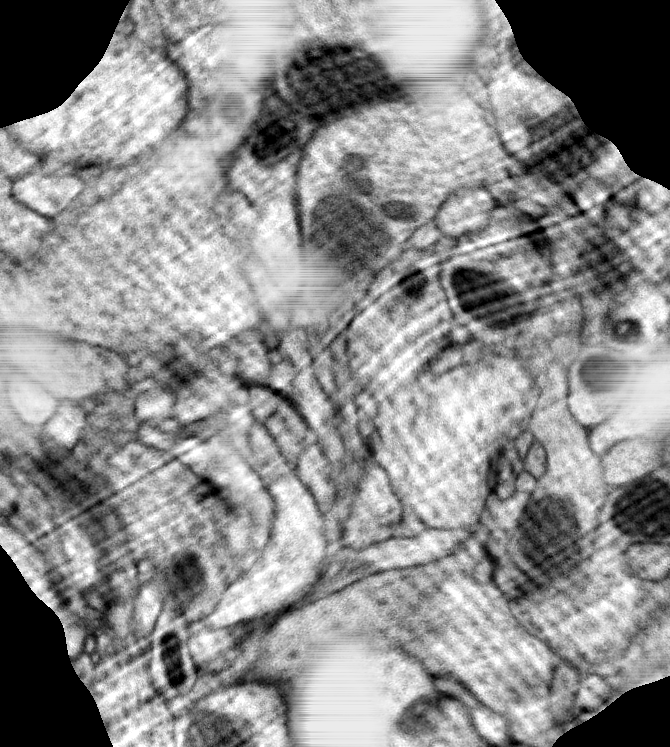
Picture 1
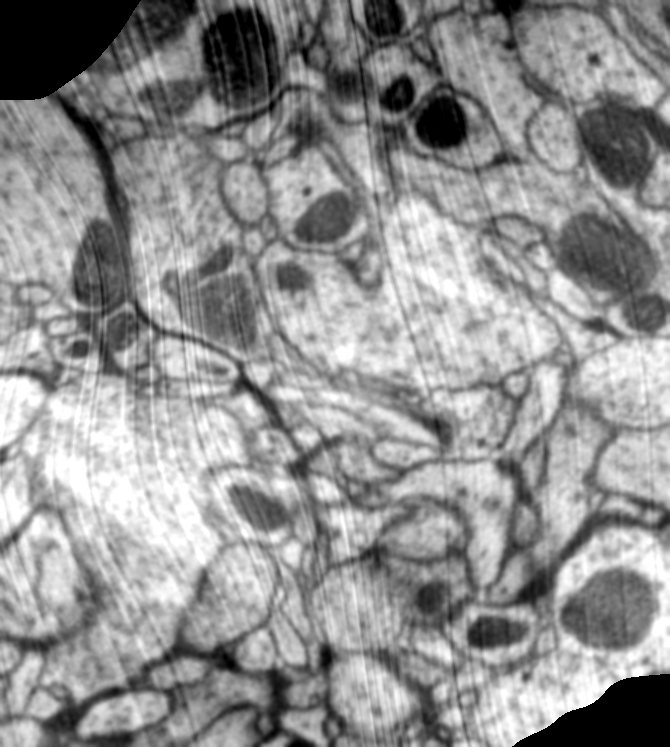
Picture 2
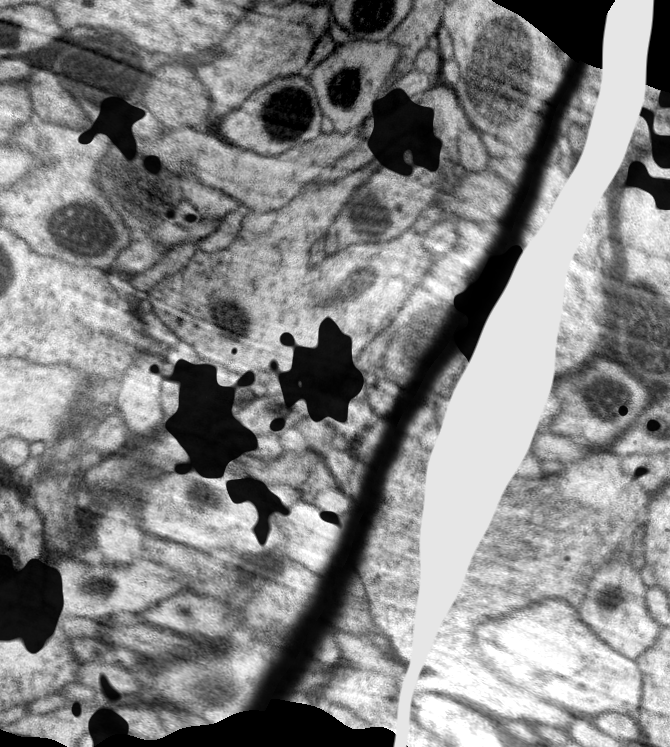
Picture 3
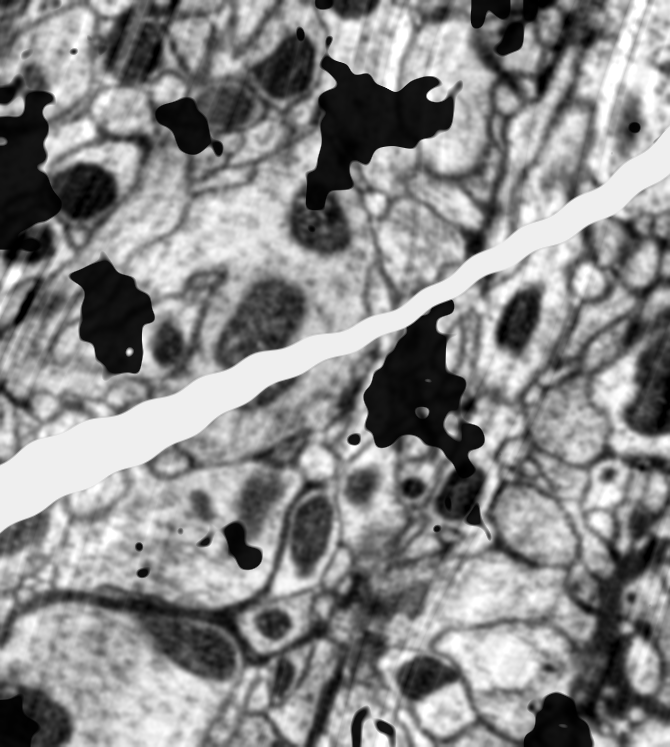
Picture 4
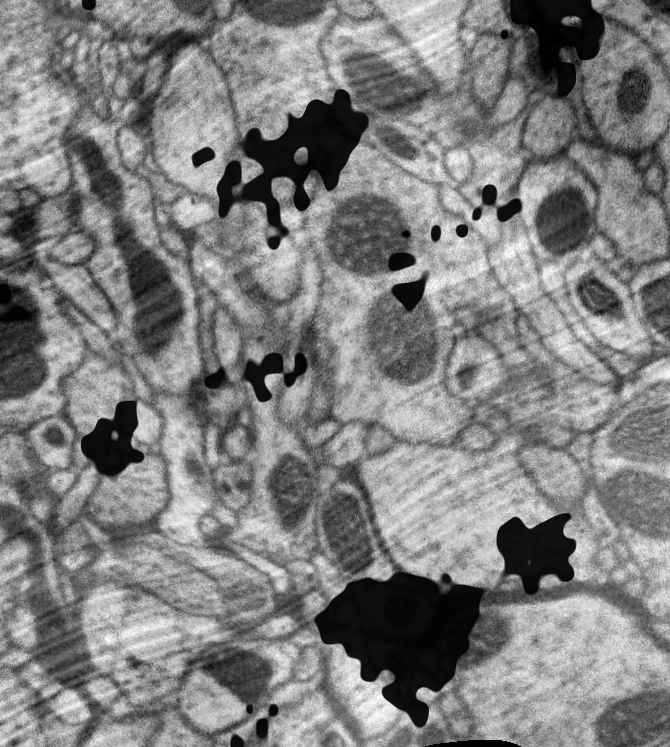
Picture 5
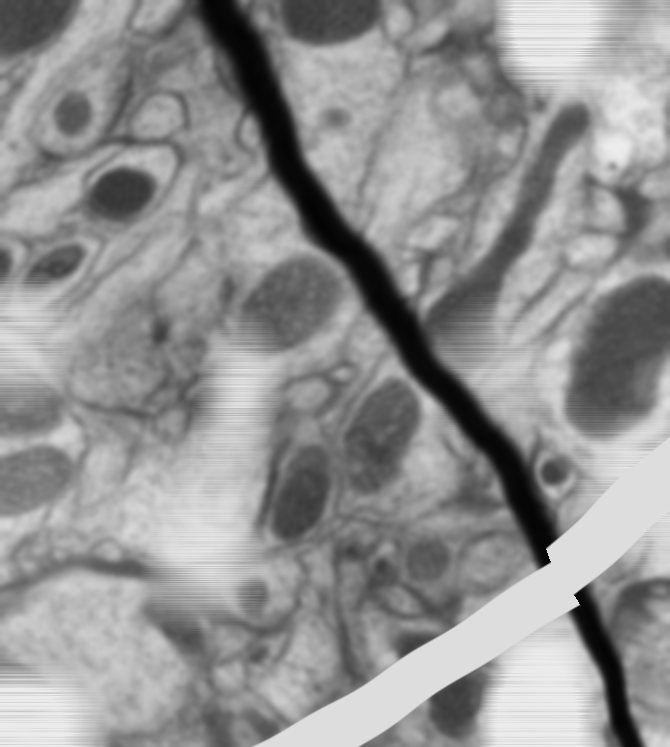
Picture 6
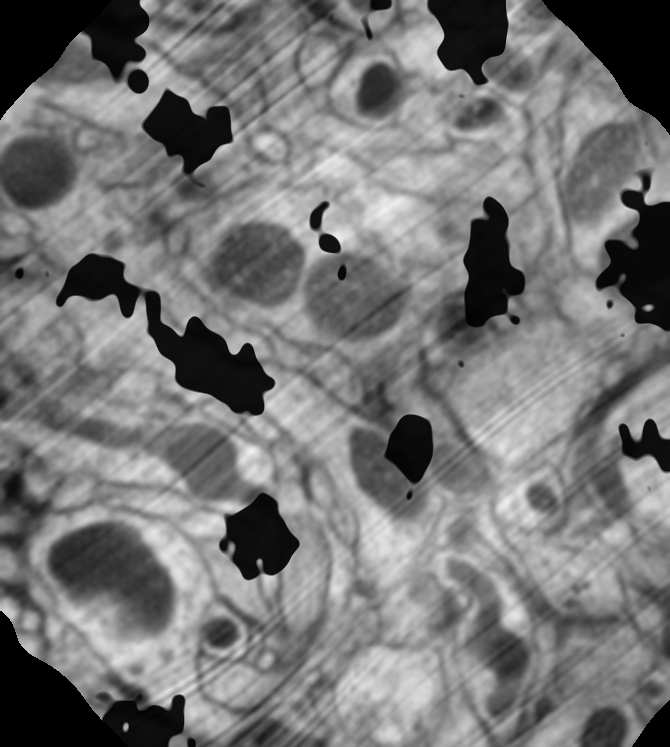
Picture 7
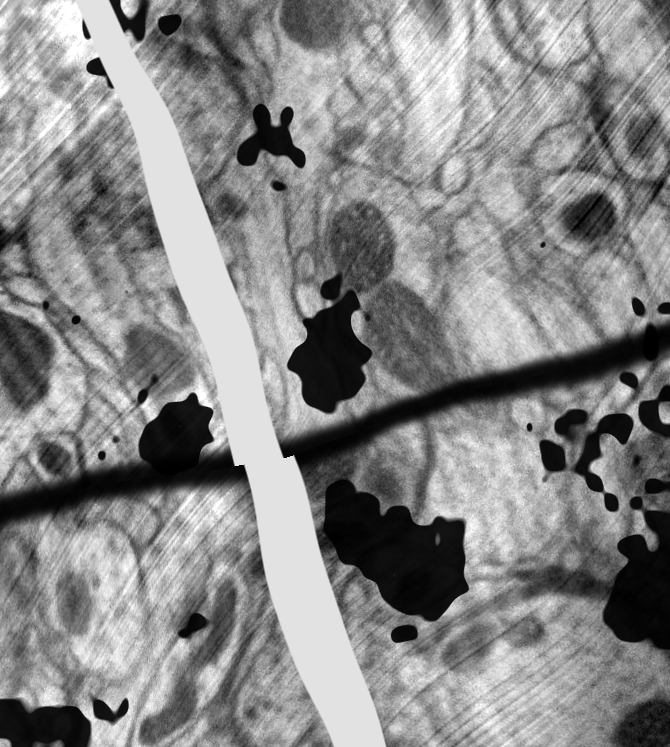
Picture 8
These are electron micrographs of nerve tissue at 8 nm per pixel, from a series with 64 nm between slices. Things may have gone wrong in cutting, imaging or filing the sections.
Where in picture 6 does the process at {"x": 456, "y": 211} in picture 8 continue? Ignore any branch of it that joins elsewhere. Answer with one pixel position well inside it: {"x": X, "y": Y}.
{"x": 212, "y": 115}

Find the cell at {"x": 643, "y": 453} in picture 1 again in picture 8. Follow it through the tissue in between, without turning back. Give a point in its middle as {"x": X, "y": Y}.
{"x": 562, "y": 147}

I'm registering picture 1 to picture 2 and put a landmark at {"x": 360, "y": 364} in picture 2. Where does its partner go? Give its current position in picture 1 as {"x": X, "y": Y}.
{"x": 370, "y": 392}

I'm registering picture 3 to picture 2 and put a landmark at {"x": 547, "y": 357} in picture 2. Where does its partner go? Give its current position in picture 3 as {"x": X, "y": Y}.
{"x": 158, "y": 317}

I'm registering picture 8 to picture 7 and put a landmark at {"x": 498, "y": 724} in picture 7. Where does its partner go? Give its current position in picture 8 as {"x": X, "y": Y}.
{"x": 137, "y": 743}

